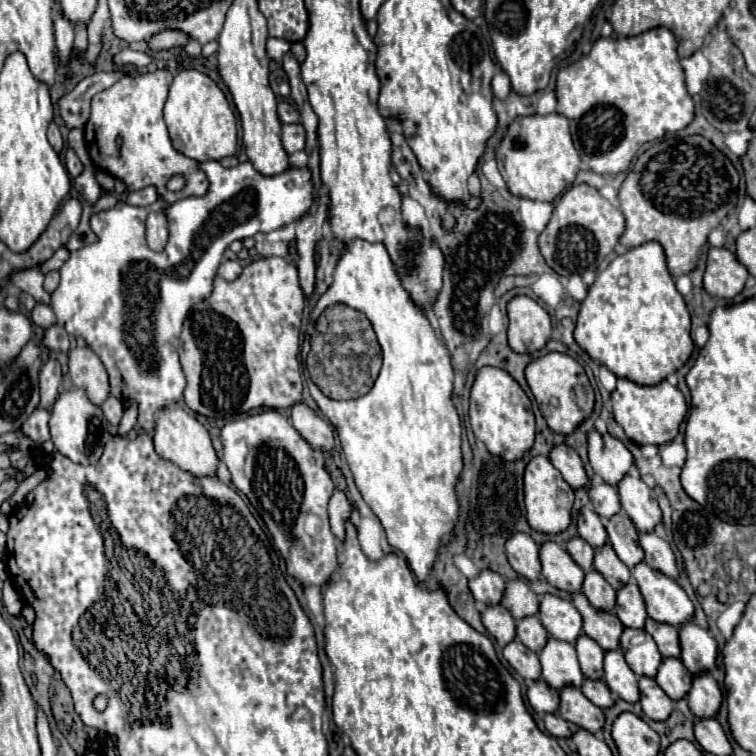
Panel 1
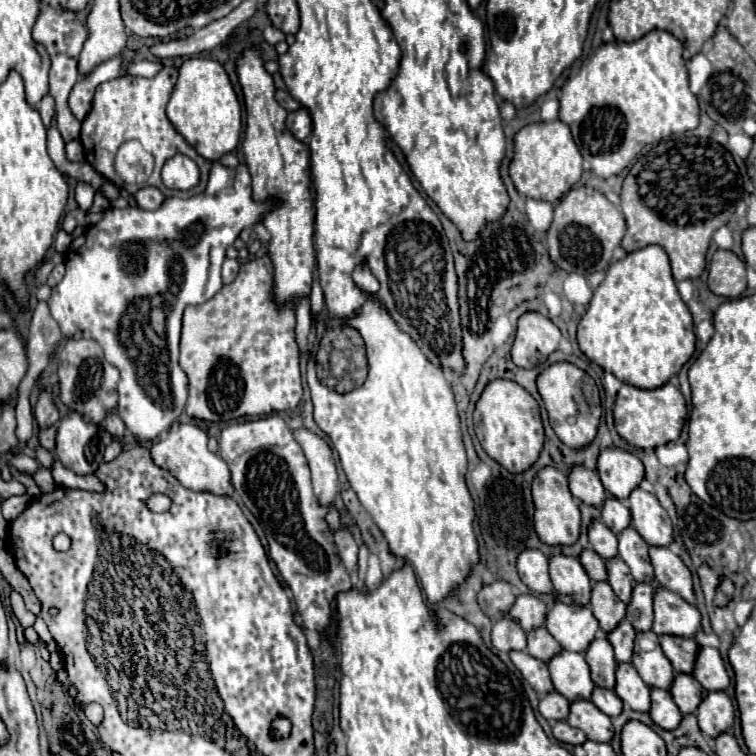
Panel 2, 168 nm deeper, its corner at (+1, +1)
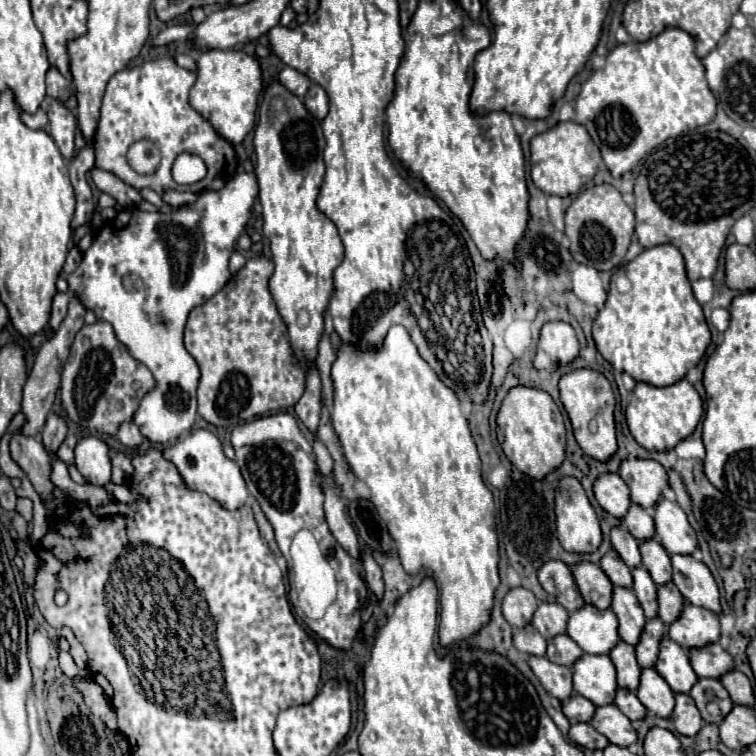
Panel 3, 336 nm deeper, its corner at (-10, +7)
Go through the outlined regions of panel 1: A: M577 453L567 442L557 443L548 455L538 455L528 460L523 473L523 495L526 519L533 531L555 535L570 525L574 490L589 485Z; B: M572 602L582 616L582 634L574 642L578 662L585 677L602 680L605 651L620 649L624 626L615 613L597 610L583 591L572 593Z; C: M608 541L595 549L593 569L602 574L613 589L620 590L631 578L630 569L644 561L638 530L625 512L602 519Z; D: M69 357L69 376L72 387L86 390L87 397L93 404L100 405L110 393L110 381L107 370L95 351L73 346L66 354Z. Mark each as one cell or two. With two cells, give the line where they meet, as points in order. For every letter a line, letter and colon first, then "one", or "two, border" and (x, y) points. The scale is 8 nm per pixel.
A: two, border (548, 455), (552, 465), (573, 490)
B: two, border (582, 633), (584, 632), (592, 637), (606, 650)
C: two, border (608, 541), (616, 555), (630, 568)
D: one

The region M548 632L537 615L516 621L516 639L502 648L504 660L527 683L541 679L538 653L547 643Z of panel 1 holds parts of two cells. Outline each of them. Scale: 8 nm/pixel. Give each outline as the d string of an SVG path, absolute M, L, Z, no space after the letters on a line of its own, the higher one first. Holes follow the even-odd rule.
M537 615L516 621L516 639L523 642L529 651L539 653L547 643L548 632Z
M514 639L509 644L506 644L502 648L502 654L504 660L527 683L541 679L542 668L538 653L529 651L529 648L519 639Z

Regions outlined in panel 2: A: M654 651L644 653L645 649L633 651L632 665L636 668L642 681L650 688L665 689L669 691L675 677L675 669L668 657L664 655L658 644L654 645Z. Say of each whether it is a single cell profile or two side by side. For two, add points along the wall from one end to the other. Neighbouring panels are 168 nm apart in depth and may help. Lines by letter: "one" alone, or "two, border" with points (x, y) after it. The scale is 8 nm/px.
A: one

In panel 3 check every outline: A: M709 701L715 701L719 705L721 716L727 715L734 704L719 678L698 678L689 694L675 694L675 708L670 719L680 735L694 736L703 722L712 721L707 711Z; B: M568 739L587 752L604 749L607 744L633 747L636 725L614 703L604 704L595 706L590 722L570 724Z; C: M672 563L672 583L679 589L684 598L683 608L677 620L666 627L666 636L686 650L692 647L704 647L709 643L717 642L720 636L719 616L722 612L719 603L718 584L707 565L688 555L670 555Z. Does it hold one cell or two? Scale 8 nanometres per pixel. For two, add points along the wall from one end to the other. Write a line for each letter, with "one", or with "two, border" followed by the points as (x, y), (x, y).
A: two, border (689, 694), (696, 708), (704, 721)
B: two, border (589, 724), (602, 734), (609, 743)
C: two, border (684, 600), (686, 599), (695, 605), (712, 610), (718, 616)

